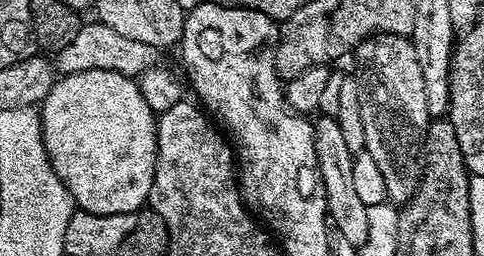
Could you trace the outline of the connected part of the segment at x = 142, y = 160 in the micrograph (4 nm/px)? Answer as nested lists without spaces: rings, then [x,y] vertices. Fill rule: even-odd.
[[[117,71],[60,76],[41,103],[41,116],[49,163],[82,212],[136,214],[147,205],[157,163],[157,115],[145,103],[136,78]]]

